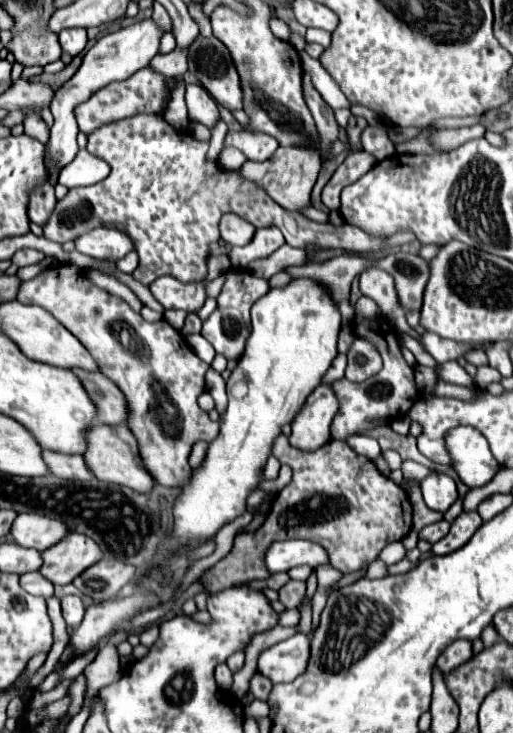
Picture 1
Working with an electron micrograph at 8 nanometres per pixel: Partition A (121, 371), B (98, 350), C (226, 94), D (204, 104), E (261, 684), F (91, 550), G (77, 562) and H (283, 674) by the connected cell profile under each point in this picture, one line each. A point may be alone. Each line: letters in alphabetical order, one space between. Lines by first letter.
A B
C
D
E
F G
H

